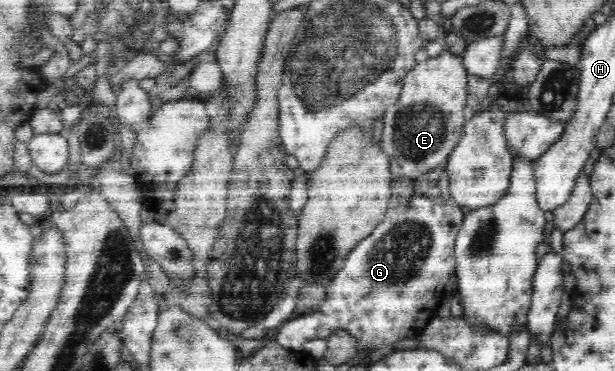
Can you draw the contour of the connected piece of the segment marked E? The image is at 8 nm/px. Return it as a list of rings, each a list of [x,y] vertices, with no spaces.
[[[445,46],[439,56],[416,63],[403,79],[398,102],[385,111],[380,143],[382,151],[390,157],[390,173],[395,179],[415,179],[431,172],[448,160],[462,138],[468,72],[461,56],[452,55],[448,50]]]

